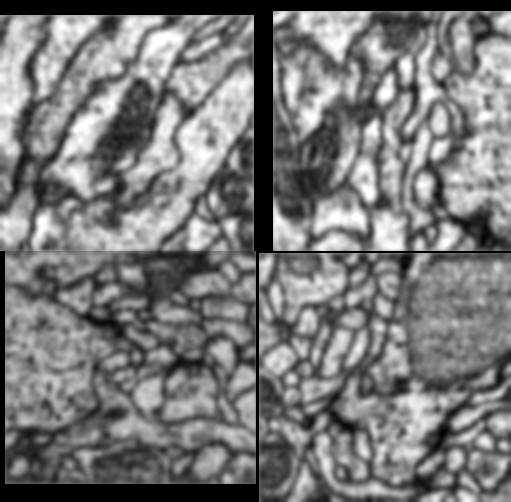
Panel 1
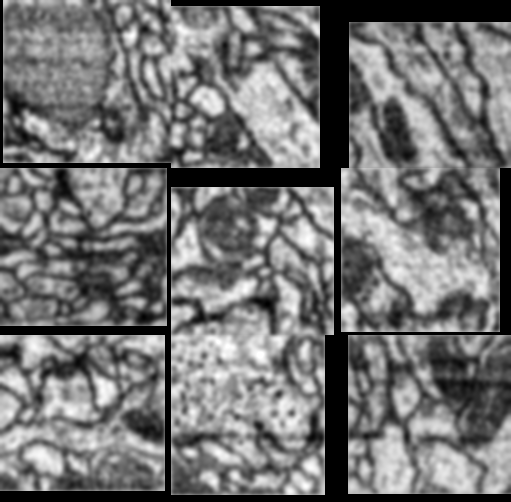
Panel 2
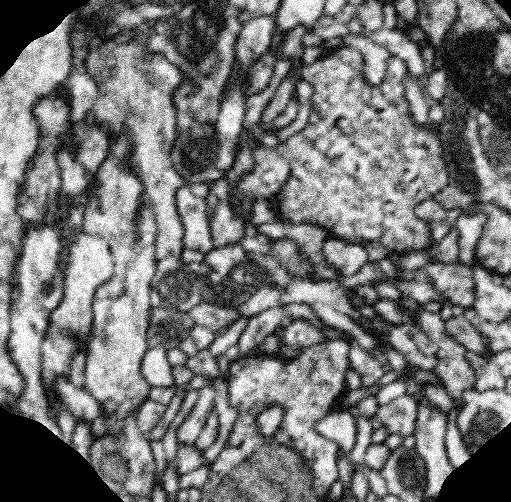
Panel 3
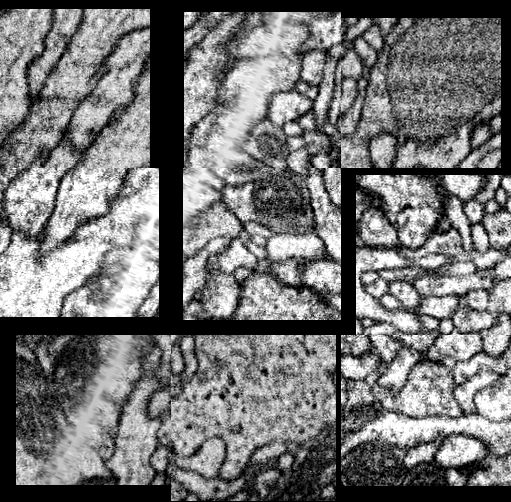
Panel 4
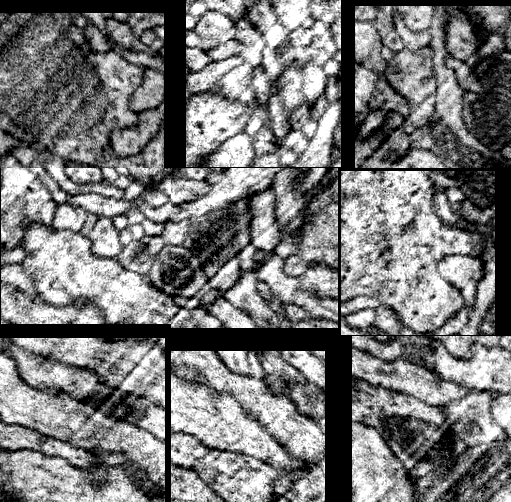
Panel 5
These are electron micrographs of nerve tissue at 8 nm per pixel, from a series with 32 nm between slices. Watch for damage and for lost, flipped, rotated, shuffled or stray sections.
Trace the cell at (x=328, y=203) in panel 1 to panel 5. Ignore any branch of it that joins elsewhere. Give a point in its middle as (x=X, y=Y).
(x=471, y=418)

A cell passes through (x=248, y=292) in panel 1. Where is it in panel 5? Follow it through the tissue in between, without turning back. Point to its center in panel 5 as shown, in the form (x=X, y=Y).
(x=293, y=0)

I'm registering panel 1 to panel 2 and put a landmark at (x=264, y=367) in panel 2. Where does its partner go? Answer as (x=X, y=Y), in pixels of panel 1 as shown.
(x=480, y=127)

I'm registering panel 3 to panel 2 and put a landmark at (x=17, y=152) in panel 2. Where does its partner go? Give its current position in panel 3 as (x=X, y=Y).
(x=358, y=463)

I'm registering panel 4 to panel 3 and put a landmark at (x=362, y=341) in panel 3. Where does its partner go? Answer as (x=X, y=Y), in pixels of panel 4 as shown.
(x=424, y=260)

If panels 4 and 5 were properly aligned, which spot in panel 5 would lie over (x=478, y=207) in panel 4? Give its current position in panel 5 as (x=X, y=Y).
(x=194, y=56)

